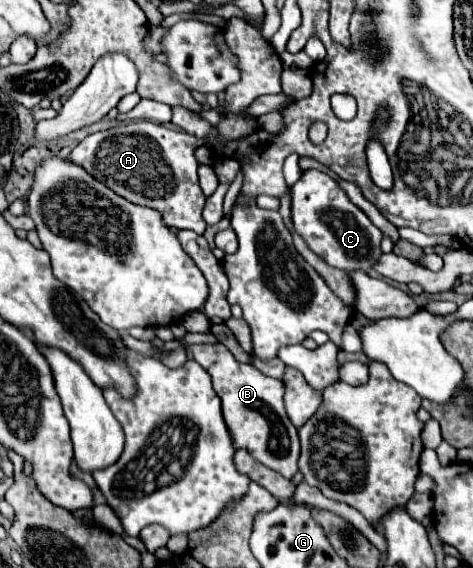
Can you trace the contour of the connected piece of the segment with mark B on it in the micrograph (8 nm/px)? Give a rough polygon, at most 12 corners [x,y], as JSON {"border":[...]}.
{"border":[[224,344],[186,350],[212,376],[234,446],[291,479],[300,440],[284,382]]}

